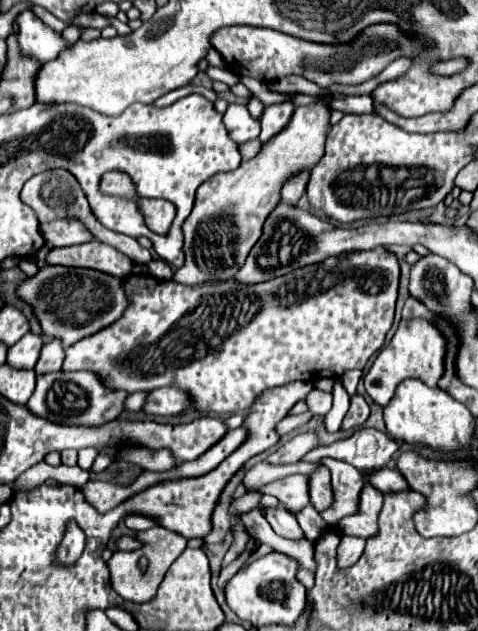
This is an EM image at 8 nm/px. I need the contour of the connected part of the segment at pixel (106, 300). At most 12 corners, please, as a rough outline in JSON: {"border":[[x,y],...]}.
{"border":[[46,265],[16,287],[64,347],[128,307],[124,279]]}

